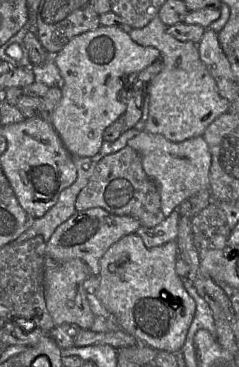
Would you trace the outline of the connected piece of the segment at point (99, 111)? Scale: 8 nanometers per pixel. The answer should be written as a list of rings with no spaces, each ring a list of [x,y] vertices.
[[[100,25],[96,30],[75,36],[52,57],[62,76],[63,86],[61,99],[53,111],[51,125],[72,156],[92,157],[102,146],[104,130],[122,117],[127,108],[127,97],[124,101],[119,100],[124,81],[128,78],[131,86],[140,71],[160,59],[160,52],[156,48],[136,44],[126,32],[117,27]]]

